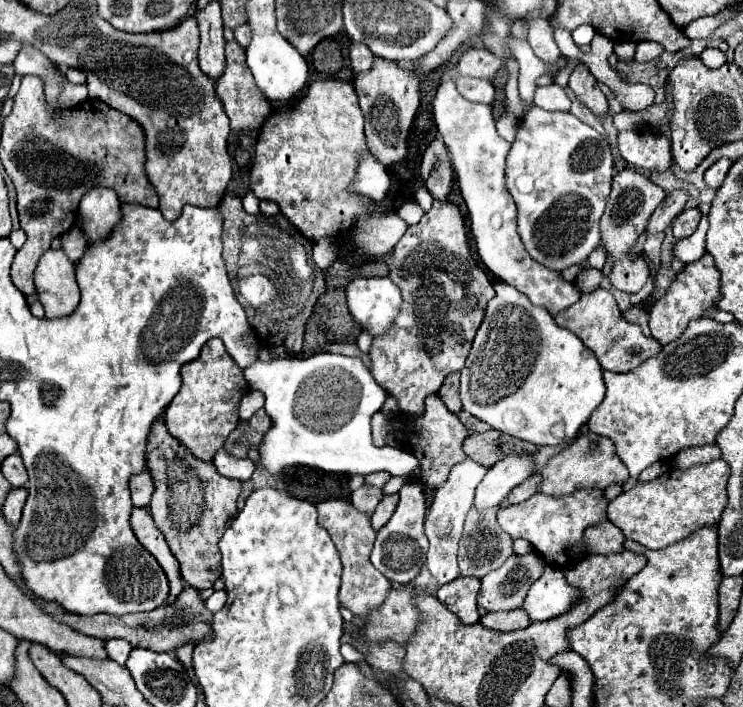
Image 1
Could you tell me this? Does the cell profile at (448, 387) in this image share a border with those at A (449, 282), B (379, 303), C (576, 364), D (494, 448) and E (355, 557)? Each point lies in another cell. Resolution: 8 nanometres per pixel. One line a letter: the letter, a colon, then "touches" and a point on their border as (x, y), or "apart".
A: touches (445, 378)
B: apart
C: touches (459, 390)
D: apart
E: apart

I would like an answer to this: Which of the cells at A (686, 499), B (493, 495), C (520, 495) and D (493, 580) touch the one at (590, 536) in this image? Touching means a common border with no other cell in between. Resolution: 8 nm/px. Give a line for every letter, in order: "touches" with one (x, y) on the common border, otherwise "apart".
A: touches (617, 526)
B: apart
C: apart
D: apart

